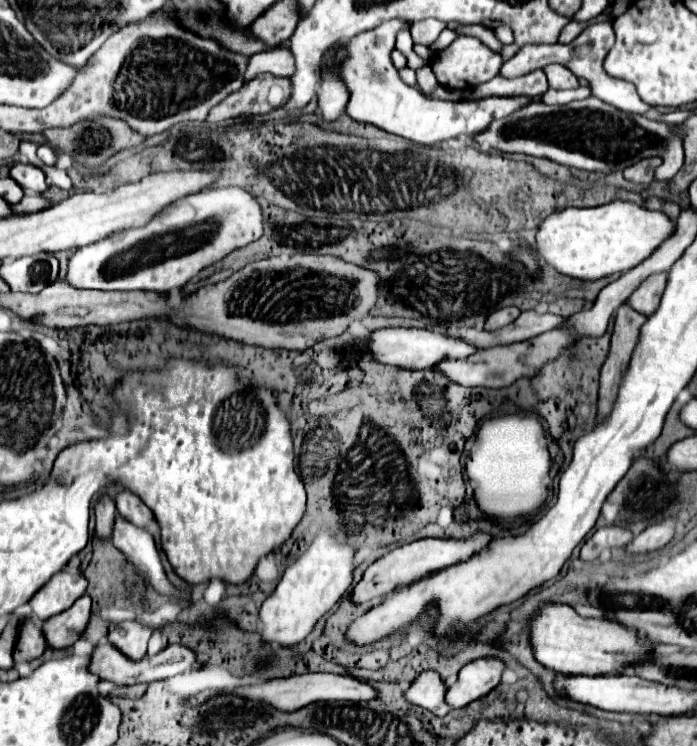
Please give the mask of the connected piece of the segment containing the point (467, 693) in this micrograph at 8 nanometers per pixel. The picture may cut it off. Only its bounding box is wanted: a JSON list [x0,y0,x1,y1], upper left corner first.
[446,658,502,710]

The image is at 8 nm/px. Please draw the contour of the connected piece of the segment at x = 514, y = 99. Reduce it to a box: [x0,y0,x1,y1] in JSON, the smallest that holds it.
[344,20,532,146]

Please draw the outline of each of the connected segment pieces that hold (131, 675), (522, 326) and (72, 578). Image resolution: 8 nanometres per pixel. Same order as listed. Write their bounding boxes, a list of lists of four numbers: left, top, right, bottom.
[[92,642,204,684],[450,312,568,348],[32,570,86,622]]

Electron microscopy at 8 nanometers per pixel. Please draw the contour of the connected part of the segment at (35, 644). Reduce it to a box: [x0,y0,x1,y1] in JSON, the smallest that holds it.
[14,618,46,660]

